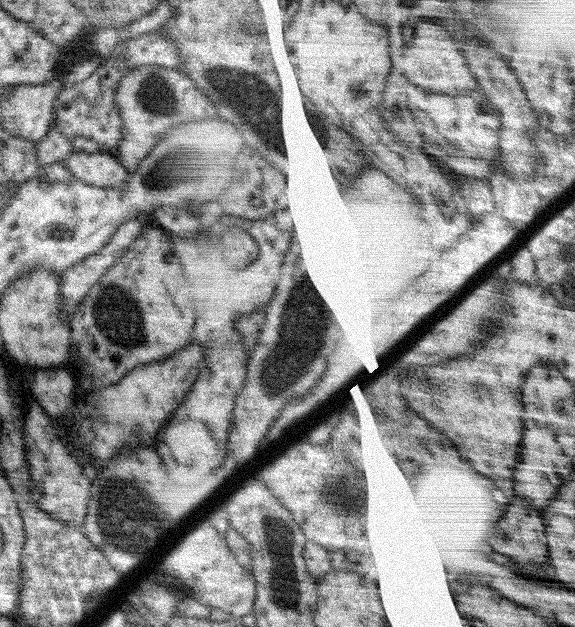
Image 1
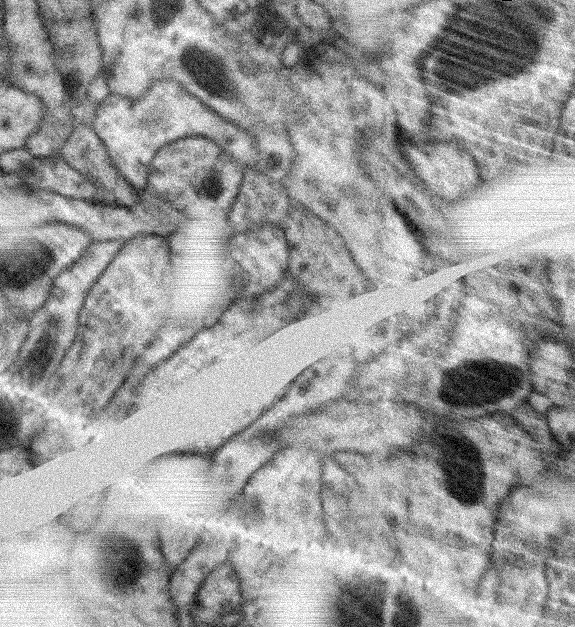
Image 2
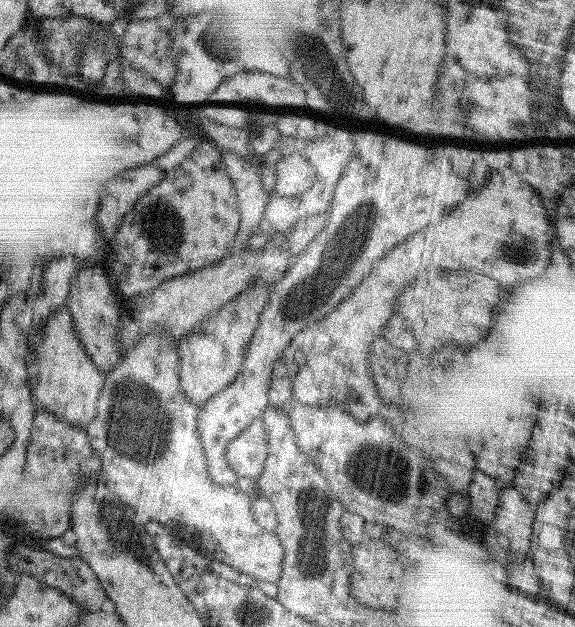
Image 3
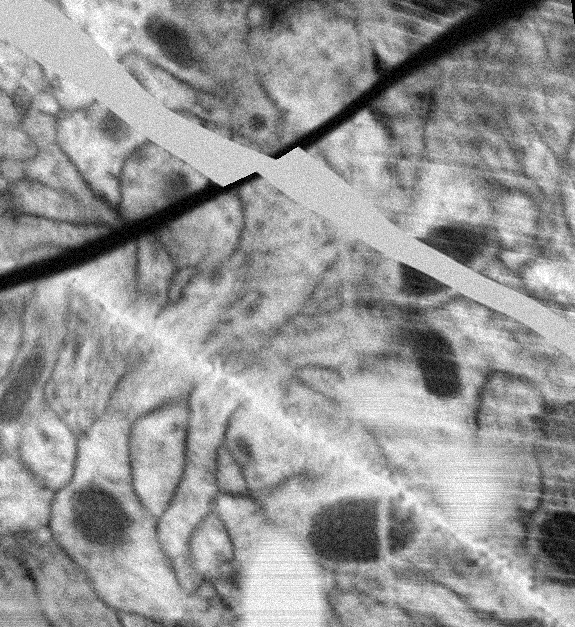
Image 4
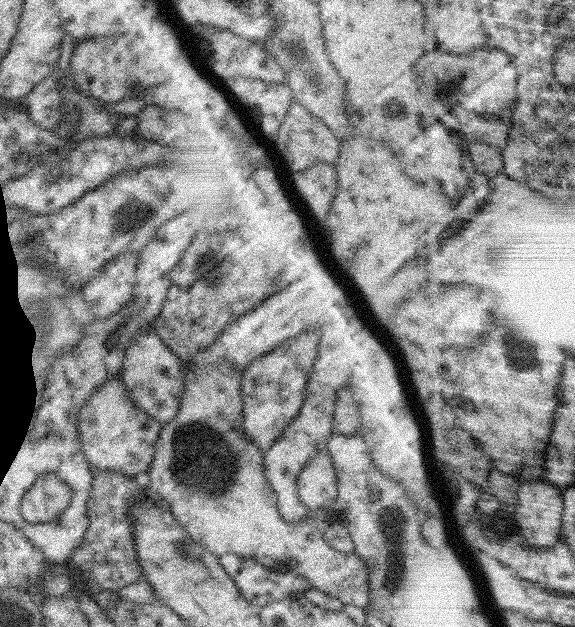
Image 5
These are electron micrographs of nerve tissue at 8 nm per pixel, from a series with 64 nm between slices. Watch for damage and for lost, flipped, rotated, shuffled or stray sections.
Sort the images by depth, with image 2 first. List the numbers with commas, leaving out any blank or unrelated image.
2, 4, 5, 3, 1

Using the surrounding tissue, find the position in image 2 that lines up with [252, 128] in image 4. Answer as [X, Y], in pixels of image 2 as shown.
[267, 165]

